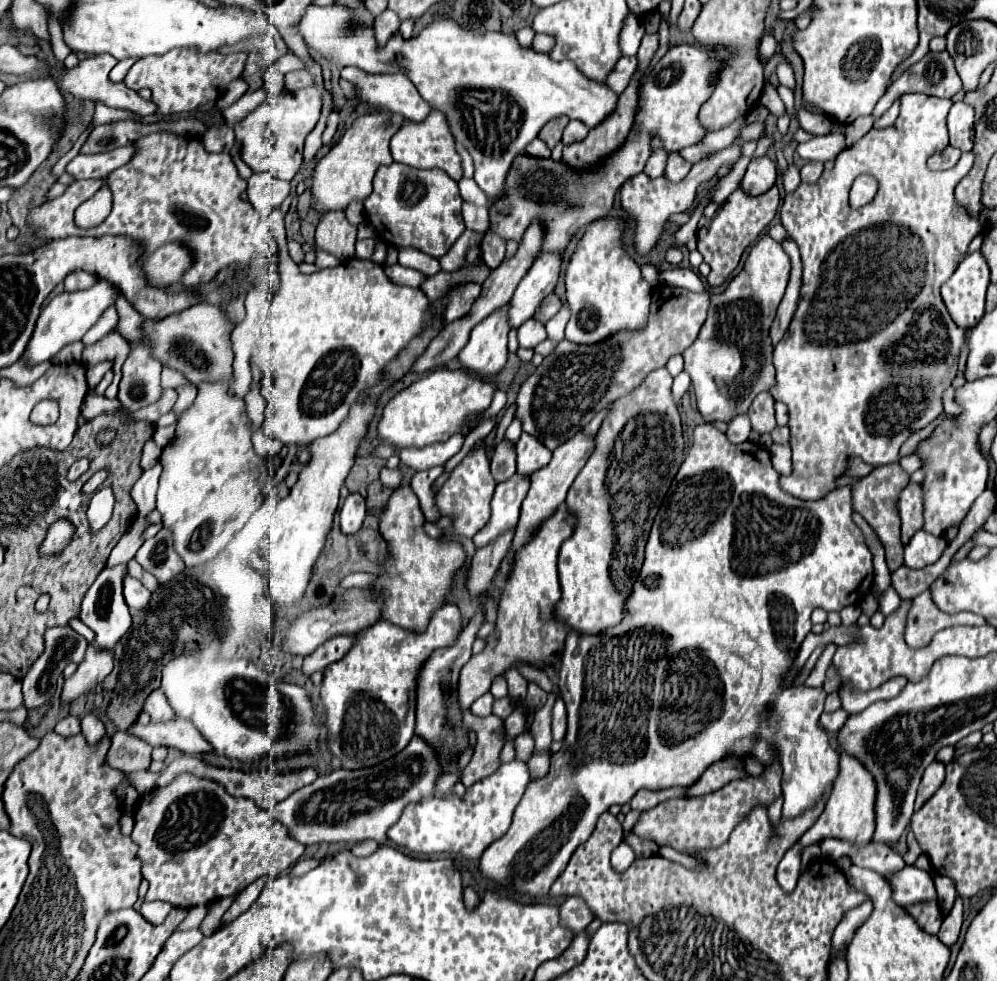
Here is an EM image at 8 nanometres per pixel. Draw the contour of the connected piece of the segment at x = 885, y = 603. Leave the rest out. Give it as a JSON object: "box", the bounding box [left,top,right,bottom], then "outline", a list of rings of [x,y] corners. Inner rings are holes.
{"box":[876,585,900,615],"outline":[[[890,585],[884,593],[878,595],[876,601],[878,601],[878,605],[880,605],[880,611],[882,611],[884,615],[890,615],[890,613],[894,611],[894,607],[900,605],[900,595],[898,595],[896,589]]]}

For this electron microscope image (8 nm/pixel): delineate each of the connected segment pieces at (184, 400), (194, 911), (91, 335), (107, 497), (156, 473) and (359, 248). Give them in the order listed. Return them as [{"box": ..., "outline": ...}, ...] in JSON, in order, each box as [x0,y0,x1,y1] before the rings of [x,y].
[{"box":[174,383,196,415],"outline":[[[186,383],[186,385],[180,385],[178,389],[178,401],[176,401],[176,405],[174,405],[174,411],[176,411],[176,415],[180,415],[186,407],[190,407],[190,403],[194,401],[194,397],[196,397],[196,387],[192,385],[192,383]]]},{"box":[178,907,208,929],"outline":[[[192,907],[190,911],[188,911],[188,917],[186,917],[186,921],[178,927],[178,929],[192,929],[192,927],[198,927],[202,921],[204,921],[204,917],[208,915],[208,907]]]},{"box":[82,305,118,345],"outline":[[[110,305],[110,307],[100,315],[100,319],[94,323],[94,327],[82,337],[82,343],[84,343],[84,345],[96,343],[96,341],[102,339],[106,333],[110,333],[116,323],[118,323],[118,311],[116,311],[114,305]]]},{"box":[87,488,115,531],"outline":[[[103,488],[94,493],[87,510],[91,531],[98,531],[112,516],[115,497],[111,488]]]},{"box":[132,462,162,517],"outline":[[[160,462],[143,471],[140,481],[132,487],[132,499],[136,503],[138,515],[146,517],[150,511],[156,509],[154,501],[158,491],[159,478],[162,473],[162,465]]]},{"box":[356,237,376,259],"outline":[[[372,237],[372,239],[362,239],[362,241],[358,241],[356,243],[356,257],[362,257],[362,259],[370,259],[372,257],[372,253],[374,253],[374,249],[376,249],[376,239]]]}]

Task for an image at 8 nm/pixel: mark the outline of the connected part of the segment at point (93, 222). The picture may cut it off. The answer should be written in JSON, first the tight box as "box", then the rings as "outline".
{"box":[75,186,112,228],"outline":[[[103,186],[92,198],[82,203],[75,211],[75,223],[81,228],[98,226],[110,214],[112,194]]]}

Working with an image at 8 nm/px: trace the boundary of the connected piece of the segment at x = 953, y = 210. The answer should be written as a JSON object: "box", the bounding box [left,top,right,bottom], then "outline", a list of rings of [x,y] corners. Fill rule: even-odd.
{"box":[772,93,980,499],"outline":[[[912,93],[912,95],[902,95],[902,105],[900,105],[900,115],[894,121],[894,125],[876,129],[872,127],[856,145],[846,147],[838,153],[836,163],[830,171],[824,171],[820,179],[814,185],[800,183],[800,187],[784,197],[784,205],[780,209],[782,215],[782,225],[790,233],[790,237],[798,243],[800,255],[802,255],[802,265],[804,265],[804,275],[802,275],[802,289],[800,289],[800,301],[794,311],[792,323],[788,325],[786,335],[780,339],[780,343],[774,347],[774,367],[776,367],[776,387],[772,389],[772,395],[776,401],[782,401],[790,409],[790,445],[792,445],[792,463],[794,463],[794,473],[792,477],[782,477],[782,487],[790,495],[796,495],[800,499],[820,499],[828,491],[832,491],[834,479],[844,471],[846,467],[846,457],[856,455],[864,463],[870,465],[886,465],[898,461],[898,451],[900,445],[916,431],[926,427],[930,421],[936,419],[936,415],[942,413],[942,391],[950,385],[950,381],[956,377],[958,371],[958,355],[960,355],[960,345],[964,343],[964,331],[952,321],[942,295],[940,287],[950,279],[954,273],[956,265],[962,261],[966,255],[968,243],[974,239],[974,235],[980,233],[980,225],[976,219],[972,219],[966,211],[960,211],[954,201],[954,187],[956,183],[970,171],[974,163],[972,151],[962,152],[960,161],[948,169],[948,171],[928,171],[926,169],[926,159],[935,152],[944,150],[949,145],[948,129],[946,129],[946,115],[952,107],[950,99],[940,99],[932,95],[922,95],[922,93]],[[862,173],[876,175],[878,181],[878,193],[876,197],[860,207],[860,209],[850,209],[848,205],[848,191],[854,179]]]}

